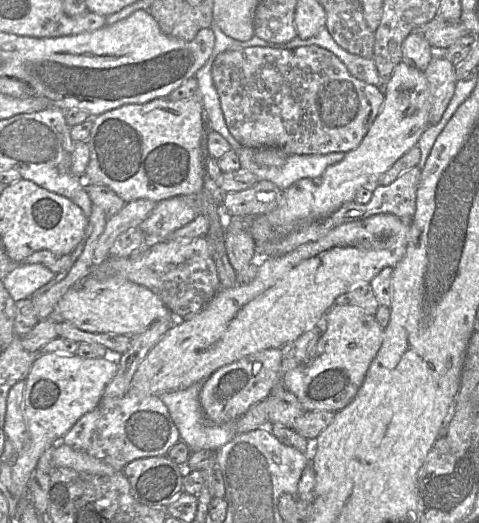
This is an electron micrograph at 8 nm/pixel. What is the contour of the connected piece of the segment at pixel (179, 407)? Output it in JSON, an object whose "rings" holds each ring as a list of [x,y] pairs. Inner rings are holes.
{"rings":[[[195,383],[185,389],[163,393],[159,396],[161,401],[167,406],[172,420],[179,430],[180,441],[184,442],[191,452],[205,449],[217,451],[237,435],[236,421],[215,424],[206,418],[200,403],[202,385],[203,383]]]}

